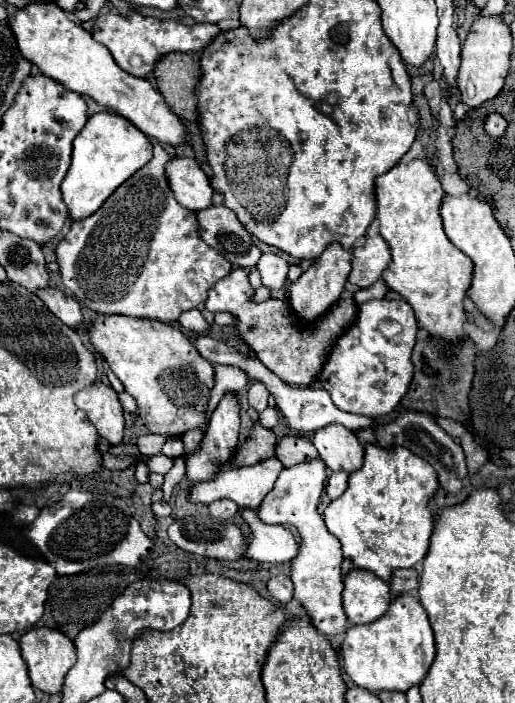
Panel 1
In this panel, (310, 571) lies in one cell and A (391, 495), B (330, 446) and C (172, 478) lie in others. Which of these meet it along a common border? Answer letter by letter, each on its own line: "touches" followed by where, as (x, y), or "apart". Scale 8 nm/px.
A: touches (333, 535)
B: touches (323, 463)
C: apart

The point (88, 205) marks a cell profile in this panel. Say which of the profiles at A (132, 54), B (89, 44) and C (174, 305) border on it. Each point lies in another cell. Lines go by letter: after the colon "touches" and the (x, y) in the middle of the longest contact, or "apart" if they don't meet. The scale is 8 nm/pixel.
A: apart
B: touches (131, 122)
C: touches (118, 185)

